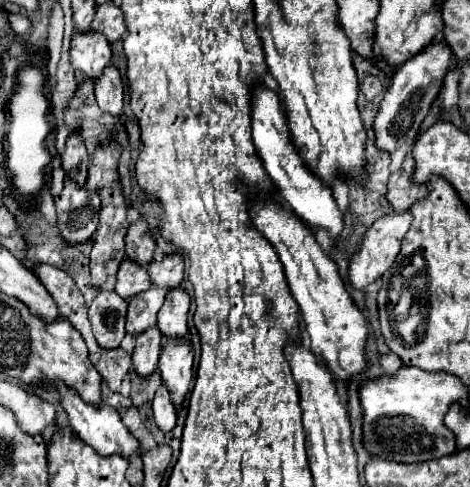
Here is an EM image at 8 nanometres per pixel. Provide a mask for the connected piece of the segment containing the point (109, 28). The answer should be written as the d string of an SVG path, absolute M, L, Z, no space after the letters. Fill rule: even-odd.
M106 1L106 3L98 5L96 17L92 21L92 31L102 33L110 43L122 39L128 31L122 9L116 7L112 1Z

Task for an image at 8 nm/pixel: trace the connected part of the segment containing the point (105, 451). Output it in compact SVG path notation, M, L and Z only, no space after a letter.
M58 385L58 391L62 393L62 405L68 413L68 421L70 425L74 427L76 435L88 443L90 447L94 447L100 455L122 455L126 459L130 457L138 457L142 455L142 445L140 441L128 431L128 427L122 423L118 411L106 403L100 403L100 405L86 405L78 393L74 393L72 389L66 389L64 385Z

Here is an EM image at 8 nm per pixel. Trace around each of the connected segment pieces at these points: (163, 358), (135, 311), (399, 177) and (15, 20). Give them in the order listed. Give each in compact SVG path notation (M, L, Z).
M166 341L162 355L160 355L160 377L170 389L172 403L178 409L188 393L190 381L192 381L192 363L194 363L194 351L192 347L182 341Z
M152 287L144 293L138 293L130 299L128 317L126 317L126 333L138 335L154 325L154 317L158 309L162 307L162 301L166 299L168 289Z
M410 153L406 155L402 169L388 179L388 193L386 199L392 205L394 213L404 213L408 211L416 201L422 201L428 197L428 187L426 185L410 185L410 169L414 161L410 161Z
M10 13L10 25L12 25L14 33L18 33L18 35L28 35L32 29L32 23L30 23L28 15L24 15L24 13L18 13L18 15Z

